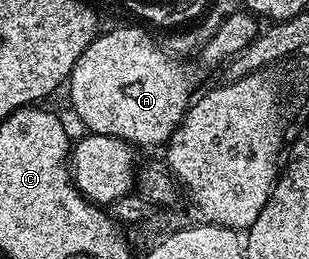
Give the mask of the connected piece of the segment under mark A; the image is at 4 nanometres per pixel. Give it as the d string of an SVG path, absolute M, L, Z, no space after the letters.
M132 25L136 26L116 26L105 34L97 33L86 52L78 56L66 91L87 133L116 136L136 148L163 147L197 93L196 70L191 61L174 58L163 50L143 25Z

